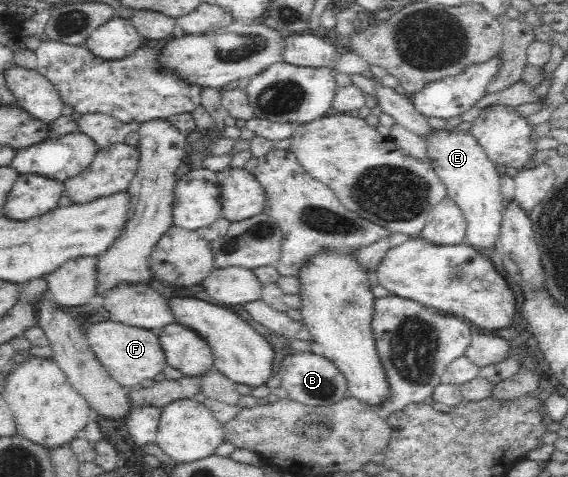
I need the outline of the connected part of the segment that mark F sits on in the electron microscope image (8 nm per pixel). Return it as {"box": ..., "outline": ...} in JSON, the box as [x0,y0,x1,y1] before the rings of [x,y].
{"box":[84,319,167,389],"outline":[[[109,319],[93,323],[84,335],[91,352],[105,371],[127,389],[138,388],[143,381],[153,380],[167,365],[156,331],[132,327]]]}

